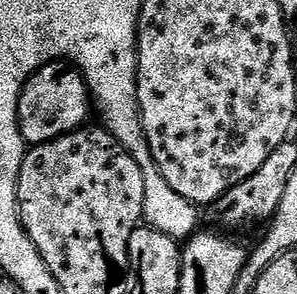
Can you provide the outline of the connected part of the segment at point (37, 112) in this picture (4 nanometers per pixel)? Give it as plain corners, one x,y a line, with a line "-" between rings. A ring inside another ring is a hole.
64,60
48,62
26,80
26,86
18,97
18,126
23,142
33,147
73,133
87,124
90,109
92,98
81,70

